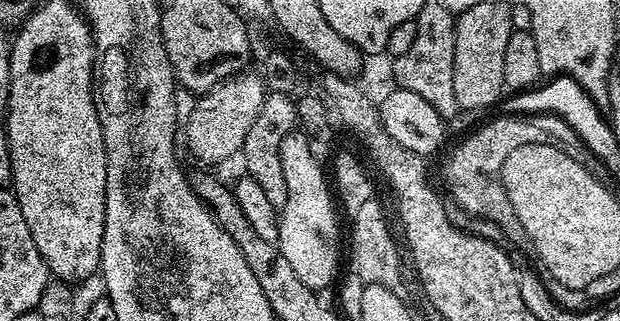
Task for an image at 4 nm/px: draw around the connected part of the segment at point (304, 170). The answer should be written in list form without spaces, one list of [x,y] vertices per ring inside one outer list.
[[[296,131],[284,137],[280,147],[280,159],[284,168],[284,183],[288,185],[288,201],[280,208],[277,248],[296,269],[296,277],[304,285],[315,289],[326,287],[334,279],[334,267],[330,259],[338,255],[338,219],[334,216],[336,199],[332,194],[328,175],[313,159],[312,147],[302,147],[310,141],[305,132]]]

